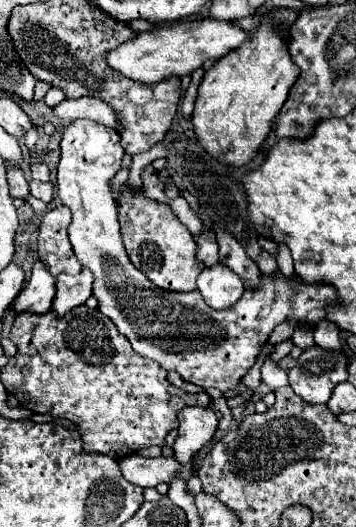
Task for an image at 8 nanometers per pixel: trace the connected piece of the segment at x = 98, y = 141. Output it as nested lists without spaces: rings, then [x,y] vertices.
[[[75,120],[63,132],[61,162],[57,168],[59,198],[73,214],[69,240],[77,260],[95,276],[93,296],[99,300],[99,310],[113,320],[137,354],[155,360],[163,370],[173,370],[185,382],[201,388],[217,388],[221,392],[235,390],[257,362],[261,346],[267,344],[275,326],[283,320],[317,324],[325,318],[325,306],[337,304],[335,288],[303,284],[297,278],[291,282],[277,272],[275,276],[261,276],[259,288],[246,289],[245,296],[227,310],[209,308],[197,290],[187,294],[155,288],[147,276],[131,264],[121,242],[117,204],[109,186],[125,154],[119,140],[113,128],[91,120]]]

